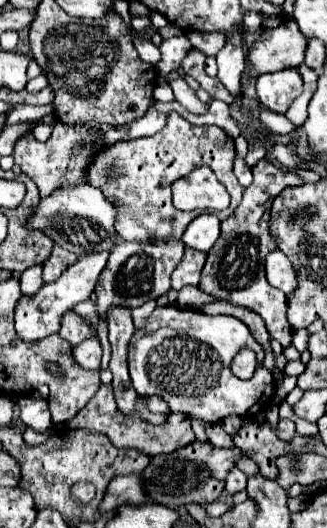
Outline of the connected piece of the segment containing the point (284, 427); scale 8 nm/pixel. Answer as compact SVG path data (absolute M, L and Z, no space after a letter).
M279 419L275 433L277 433L279 439L291 439L291 437L295 435L295 425L293 425L293 421L289 421L289 419Z

